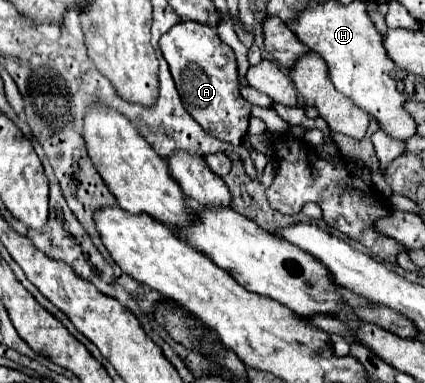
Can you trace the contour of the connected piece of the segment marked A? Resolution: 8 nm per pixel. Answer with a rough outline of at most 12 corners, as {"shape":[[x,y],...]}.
{"shape":[[185,21],[159,41],[191,117],[239,145],[251,119],[235,53]]}

